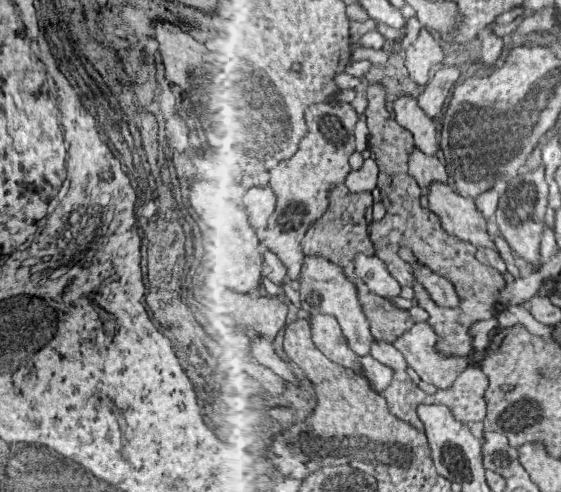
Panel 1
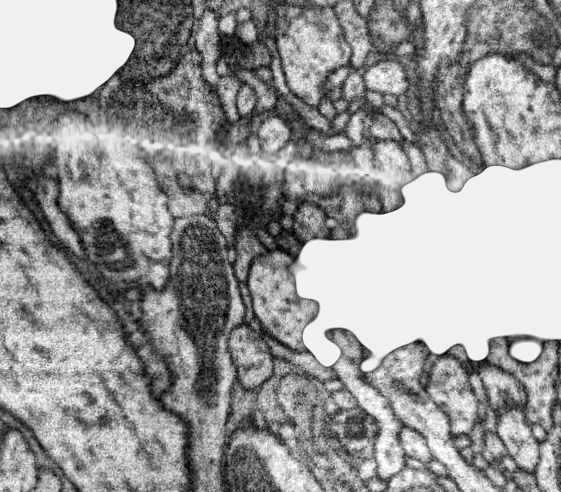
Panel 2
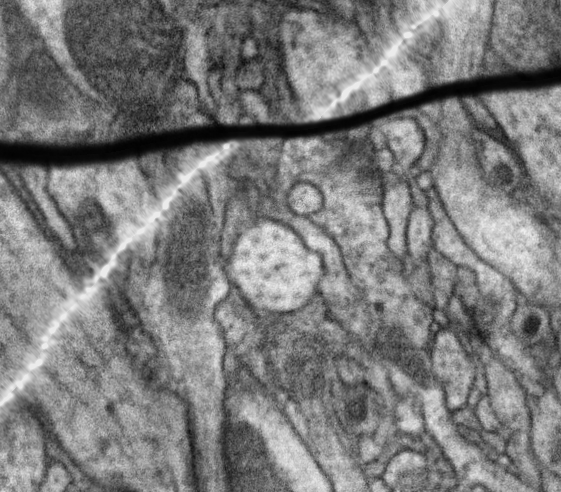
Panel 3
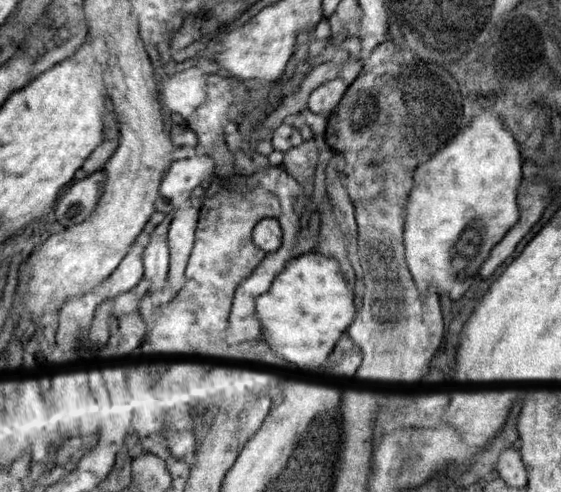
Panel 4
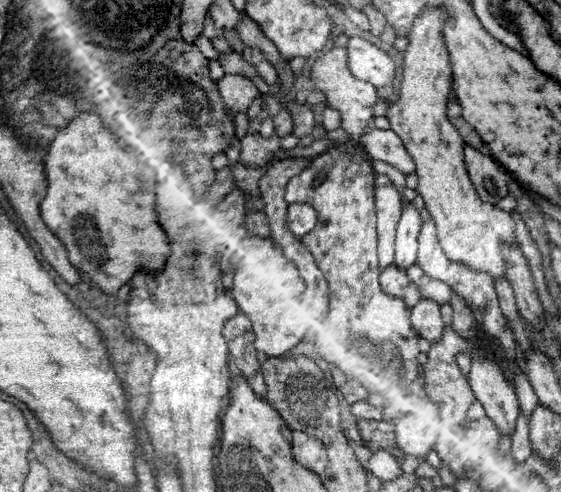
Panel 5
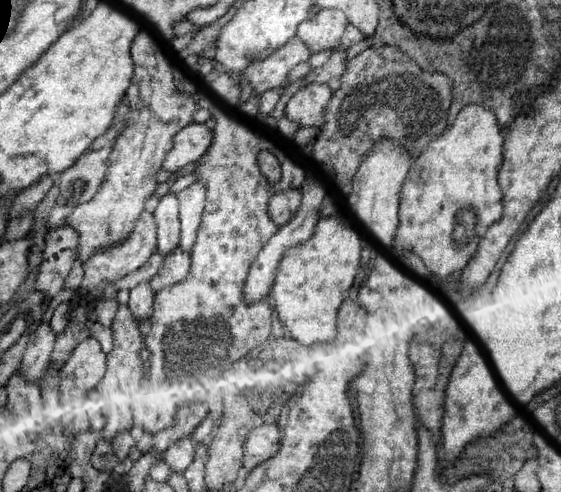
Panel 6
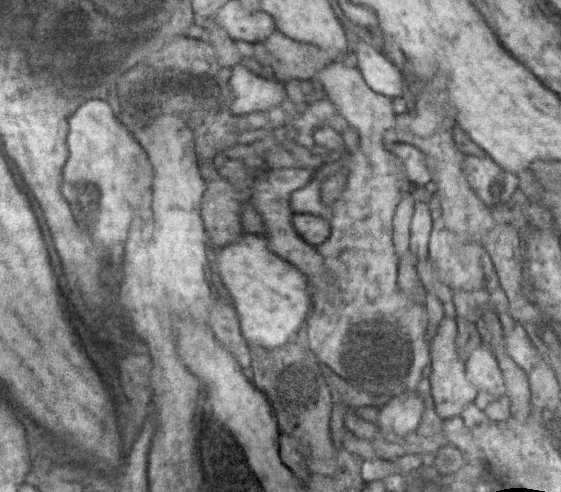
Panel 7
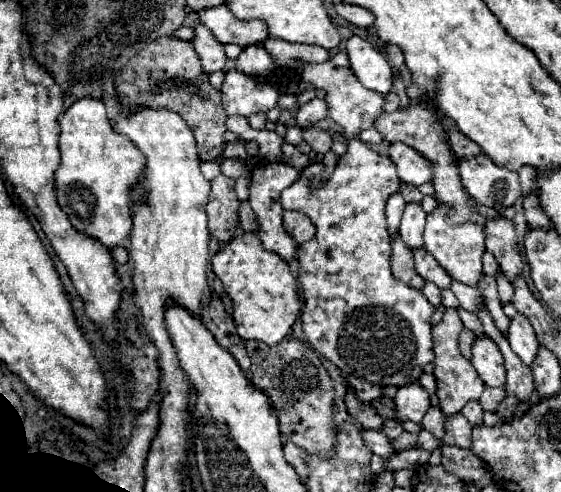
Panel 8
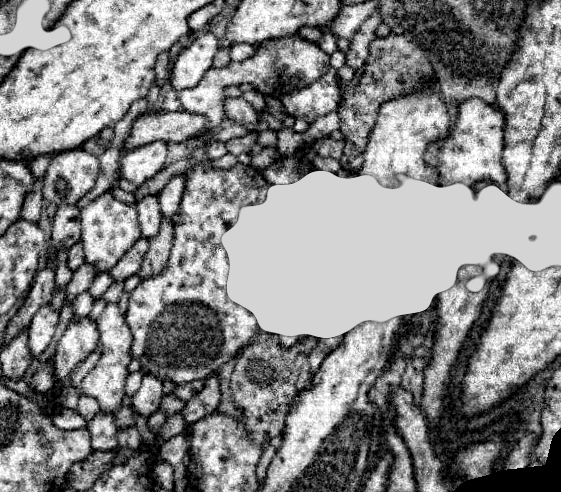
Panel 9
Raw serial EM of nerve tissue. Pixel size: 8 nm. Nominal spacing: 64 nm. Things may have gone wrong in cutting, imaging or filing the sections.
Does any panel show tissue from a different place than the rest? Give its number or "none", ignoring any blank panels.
1

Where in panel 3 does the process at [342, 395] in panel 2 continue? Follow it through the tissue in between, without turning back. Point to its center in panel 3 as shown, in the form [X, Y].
[350, 373]

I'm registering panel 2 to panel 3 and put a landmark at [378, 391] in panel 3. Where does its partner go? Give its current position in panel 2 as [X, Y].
[377, 416]

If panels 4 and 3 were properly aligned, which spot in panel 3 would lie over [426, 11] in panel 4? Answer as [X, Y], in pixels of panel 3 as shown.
[136, 46]

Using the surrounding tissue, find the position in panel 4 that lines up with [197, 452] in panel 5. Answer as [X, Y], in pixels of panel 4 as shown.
[363, 419]

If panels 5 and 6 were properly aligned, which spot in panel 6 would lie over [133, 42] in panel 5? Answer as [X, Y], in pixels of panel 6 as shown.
[422, 48]

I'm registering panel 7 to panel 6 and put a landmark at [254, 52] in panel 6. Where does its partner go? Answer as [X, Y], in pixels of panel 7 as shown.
[311, 42]

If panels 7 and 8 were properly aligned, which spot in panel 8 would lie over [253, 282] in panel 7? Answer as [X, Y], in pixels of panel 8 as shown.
[250, 283]

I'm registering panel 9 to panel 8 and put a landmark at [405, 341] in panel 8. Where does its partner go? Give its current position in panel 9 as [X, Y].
[155, 341]

